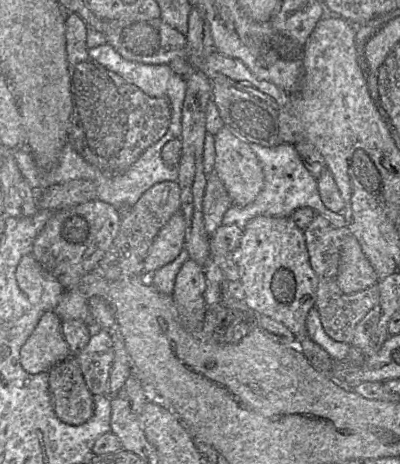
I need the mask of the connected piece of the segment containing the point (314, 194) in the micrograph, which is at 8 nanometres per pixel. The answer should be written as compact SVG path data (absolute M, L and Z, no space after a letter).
M282 142L274 147L265 147L256 143L249 143L249 145L262 167L262 189L250 204L243 207L232 204L223 214L222 225L236 225L244 229L245 225L256 216L288 217L295 209L309 207L326 217L335 227L345 227L342 213L329 210L321 201L317 180L304 167L293 144Z

